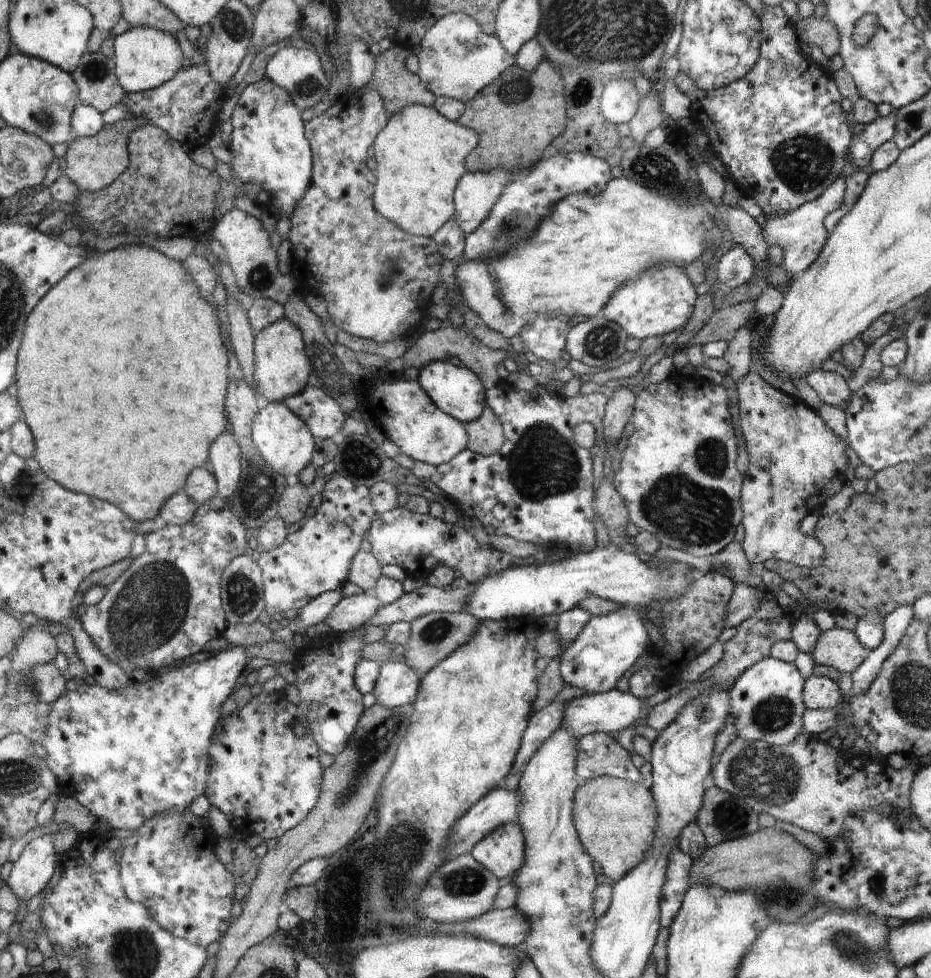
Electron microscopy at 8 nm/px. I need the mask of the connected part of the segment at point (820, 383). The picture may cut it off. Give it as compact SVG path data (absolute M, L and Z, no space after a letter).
M814 370L806 376L810 388L820 396L826 404L845 409L850 404L851 391L847 380L836 371Z

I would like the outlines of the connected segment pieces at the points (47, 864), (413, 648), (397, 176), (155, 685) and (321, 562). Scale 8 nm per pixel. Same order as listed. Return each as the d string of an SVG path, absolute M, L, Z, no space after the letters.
M50 834L32 840L13 864L6 882L18 897L32 900L50 886L56 874L58 854Z
M431 612L416 618L412 622L412 630L408 644L405 645L403 661L415 669L422 678L432 668L436 667L447 656L452 655L462 644L466 644L479 628L480 621L471 614L462 612Z
M412 104L396 115L392 115L387 126L376 136L373 148L376 168L376 209L398 224L404 232L424 238L434 234L455 216L455 190L459 180L466 174L465 159L479 145L479 133L458 122L452 122L432 107Z
M233 646L226 651L222 651L218 655L215 654L213 657L204 661L196 662L185 668L178 668L172 670L168 674L162 674L162 676L153 676L146 682L132 681L128 688L119 688L114 690L106 688L100 683L87 684L81 682L76 690L68 691L66 696L63 696L58 702L53 702L52 705L52 716L50 716L50 726L48 726L48 734L46 738L40 743L48 751L48 767L57 777L59 786L61 787L64 795L70 795L78 798L86 808L89 808L101 822L105 823L108 827L113 828L124 828L126 830L140 830L144 824L148 823L148 820L160 816L160 814L168 814L168 812L182 812L187 810L194 804L196 798L200 798L202 794L206 796L208 792L208 782L210 782L210 776L212 772L212 755L211 748L214 742L214 732L222 720L222 708L224 704L232 701L232 694L236 688L236 680L238 676L242 674L246 666L246 654L242 650L242 646Z
M336 474L326 479L320 506L308 515L306 524L274 550L264 551L257 564L262 570L265 610L269 615L306 607L325 592L340 589L350 580L352 559L370 530L376 510L368 486L356 486Z

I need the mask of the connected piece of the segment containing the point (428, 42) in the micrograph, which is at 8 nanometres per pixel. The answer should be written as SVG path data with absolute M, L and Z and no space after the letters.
M448 13L437 20L420 43L417 75L435 96L446 96L465 103L484 87L494 83L515 63L515 56L500 44L499 37L488 35L475 17L466 13Z

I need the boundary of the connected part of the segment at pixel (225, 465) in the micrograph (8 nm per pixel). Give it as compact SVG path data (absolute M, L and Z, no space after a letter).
M226 430L211 448L211 462L214 474L219 484L219 497L230 498L234 496L238 483L242 480L242 453L236 436Z

